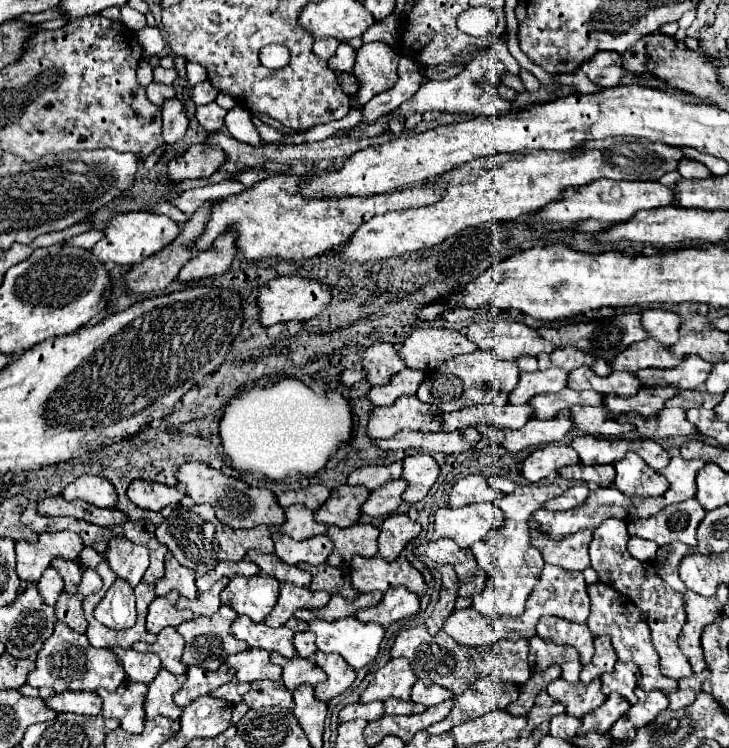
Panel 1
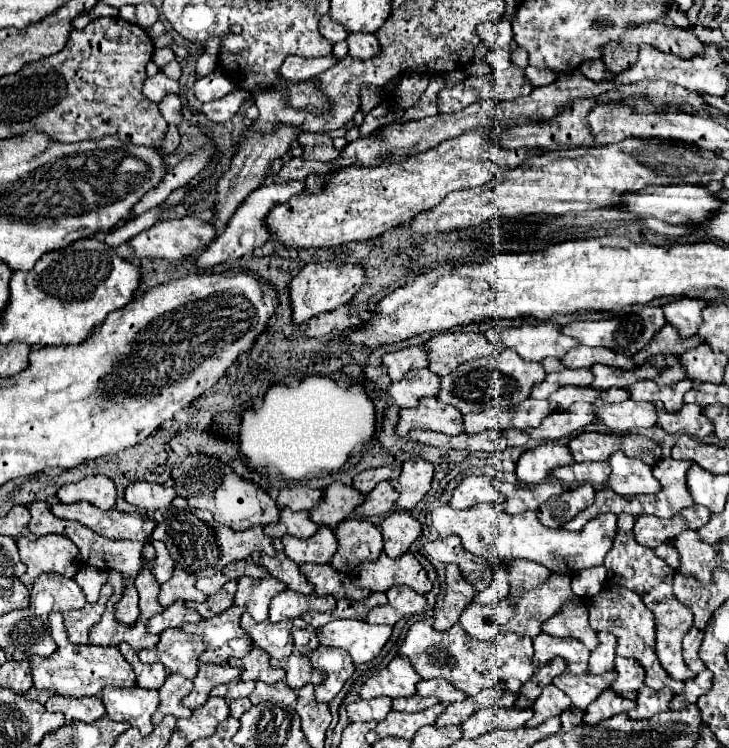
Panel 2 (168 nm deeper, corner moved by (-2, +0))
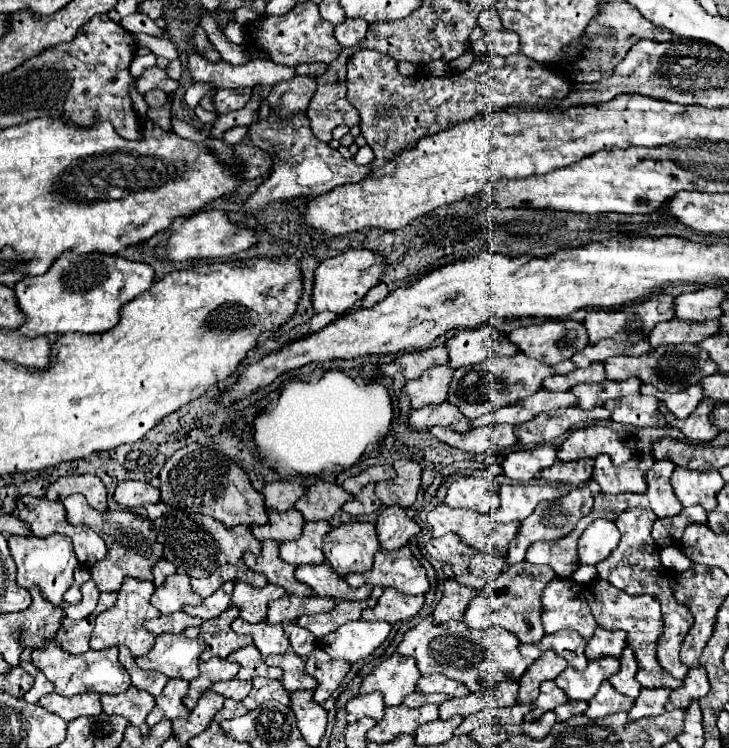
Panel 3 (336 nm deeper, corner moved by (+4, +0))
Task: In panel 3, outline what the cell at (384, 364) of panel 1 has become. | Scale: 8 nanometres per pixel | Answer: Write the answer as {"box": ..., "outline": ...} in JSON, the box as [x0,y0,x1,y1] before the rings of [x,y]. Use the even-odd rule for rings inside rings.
{"box":[399,347,447,381],"outline":[[[429,347],[421,349],[415,353],[403,353],[399,359],[399,365],[403,367],[403,377],[405,381],[419,379],[419,375],[435,365],[445,365],[447,363],[447,349],[445,347]]]}

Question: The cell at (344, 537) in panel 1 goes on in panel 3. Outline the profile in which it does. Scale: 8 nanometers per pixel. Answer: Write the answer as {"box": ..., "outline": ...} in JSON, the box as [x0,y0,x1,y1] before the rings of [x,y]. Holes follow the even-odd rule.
{"box":[323,521,379,575],"outline":[[[349,521],[333,527],[323,543],[327,563],[341,575],[365,573],[373,565],[373,555],[379,549],[373,523]]]}

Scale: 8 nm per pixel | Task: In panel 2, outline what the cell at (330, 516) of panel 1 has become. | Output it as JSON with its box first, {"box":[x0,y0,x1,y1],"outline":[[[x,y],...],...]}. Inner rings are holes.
{"box":[309,481,363,527],"outline":[[[335,481],[323,491],[319,505],[313,507],[309,515],[311,515],[311,521],[317,525],[335,527],[337,523],[347,519],[361,501],[363,501],[363,495],[357,489]]]}

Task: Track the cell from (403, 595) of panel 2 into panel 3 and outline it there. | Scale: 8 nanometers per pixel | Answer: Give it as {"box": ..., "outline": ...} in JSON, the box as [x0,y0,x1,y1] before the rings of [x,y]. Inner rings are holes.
{"box":[361,587,423,623],"outline":[[[385,587],[377,605],[373,609],[365,609],[361,617],[365,621],[397,623],[397,621],[405,621],[405,619],[417,615],[421,607],[423,607],[423,595],[415,595],[415,597],[403,595],[397,589]]]}

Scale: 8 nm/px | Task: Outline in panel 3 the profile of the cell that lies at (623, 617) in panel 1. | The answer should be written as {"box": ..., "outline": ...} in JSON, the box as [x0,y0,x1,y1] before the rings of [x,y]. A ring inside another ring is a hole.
{"box":[587,579,681,689],"outline":[[[595,579],[595,583],[591,583],[591,587],[587,589],[587,601],[591,607],[591,613],[597,621],[599,627],[605,627],[609,631],[621,629],[627,631],[627,647],[633,649],[639,669],[637,669],[637,681],[643,687],[669,687],[669,689],[679,689],[681,681],[675,681],[671,675],[667,675],[667,671],[663,671],[663,667],[659,667],[657,657],[655,657],[655,643],[661,635],[661,607],[653,597],[631,597],[625,591],[613,587],[609,581],[605,579]]]}

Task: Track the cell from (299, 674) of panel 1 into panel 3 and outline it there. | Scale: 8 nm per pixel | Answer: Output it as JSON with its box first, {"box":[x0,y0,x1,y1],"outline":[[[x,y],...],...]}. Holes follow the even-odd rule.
{"box":[265,651,317,693],"outline":[[[287,651],[283,655],[265,657],[265,663],[271,665],[271,667],[281,667],[283,669],[281,683],[289,693],[295,693],[299,689],[315,689],[317,687],[315,679],[305,671],[305,661],[291,651]]]}

